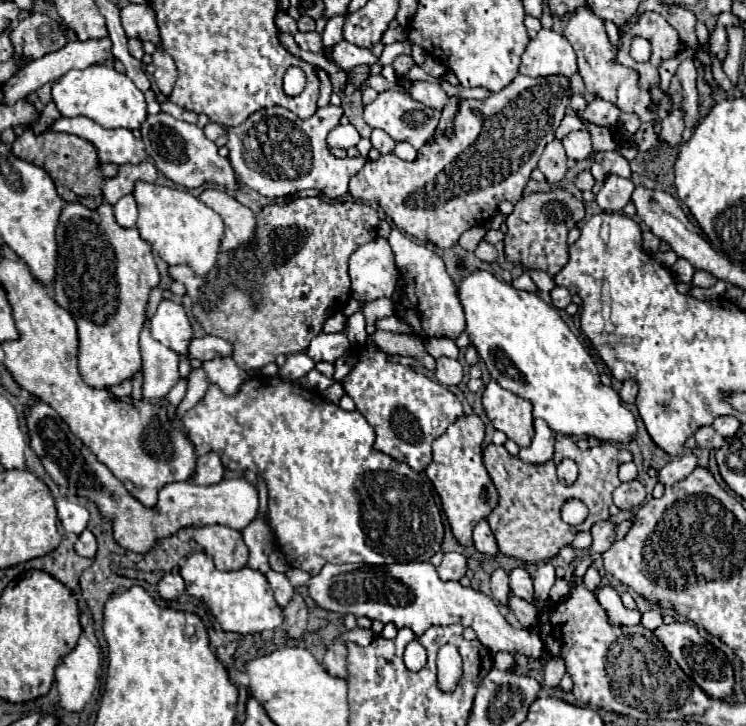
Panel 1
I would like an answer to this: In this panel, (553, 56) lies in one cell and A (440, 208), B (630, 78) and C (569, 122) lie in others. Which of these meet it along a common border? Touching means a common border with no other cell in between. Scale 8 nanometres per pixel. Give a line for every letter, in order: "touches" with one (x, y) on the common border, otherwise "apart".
A: touches (537, 76)
B: touches (573, 51)
C: apart

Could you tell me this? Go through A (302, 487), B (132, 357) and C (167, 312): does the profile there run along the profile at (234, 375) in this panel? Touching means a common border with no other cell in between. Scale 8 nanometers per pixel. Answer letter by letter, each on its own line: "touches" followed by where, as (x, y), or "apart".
A: touches (226, 393)
B: apart
C: apart

